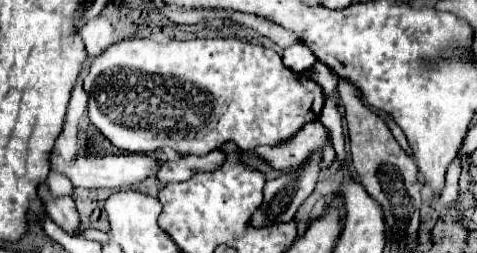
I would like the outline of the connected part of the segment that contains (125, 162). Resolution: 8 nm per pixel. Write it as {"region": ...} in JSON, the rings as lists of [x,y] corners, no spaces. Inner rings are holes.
{"region":[[[58,151],[52,153],[52,171],[64,173],[74,187],[86,187],[86,189],[124,189],[132,187],[134,183],[140,183],[148,179],[150,175],[156,175],[160,171],[162,163],[156,157],[150,155],[114,155],[114,157],[76,157],[72,161],[64,161]]]}

